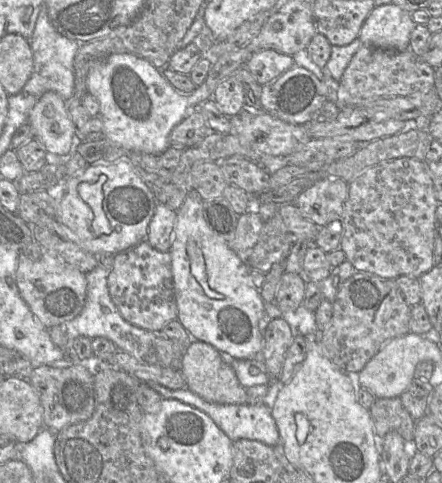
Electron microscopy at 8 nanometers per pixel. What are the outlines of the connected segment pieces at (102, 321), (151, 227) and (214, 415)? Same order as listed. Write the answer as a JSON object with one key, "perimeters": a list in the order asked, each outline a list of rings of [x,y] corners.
{"perimeters":[[[[97,266],[86,274],[87,294],[85,304],[78,316],[64,324],[67,337],[70,340],[74,340],[79,336],[88,337],[91,340],[104,337],[112,341],[118,351],[126,352],[138,361],[157,363],[154,340],[158,333],[134,326],[120,315],[109,294],[107,286],[109,272],[110,270]]],[[[157,203],[154,214],[149,222],[146,240],[152,248],[160,251],[169,251],[176,222],[176,212]]],[[[148,382],[147,385],[157,391],[162,399],[176,399],[205,412],[232,442],[240,439],[248,439],[256,440],[272,447],[280,443],[279,433],[275,421],[272,418],[271,410],[261,403],[212,403],[204,400],[187,388],[169,389],[155,382]]]]}

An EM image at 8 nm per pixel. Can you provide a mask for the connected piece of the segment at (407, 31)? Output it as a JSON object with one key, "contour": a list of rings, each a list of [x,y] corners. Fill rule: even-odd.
{"contour":[[[390,3],[375,6],[362,26],[362,44],[394,51],[410,48],[410,37],[416,24],[411,13]]]}

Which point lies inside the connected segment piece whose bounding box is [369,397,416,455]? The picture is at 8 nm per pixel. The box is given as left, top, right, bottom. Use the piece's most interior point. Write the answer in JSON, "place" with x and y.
{"place":[388,414]}

